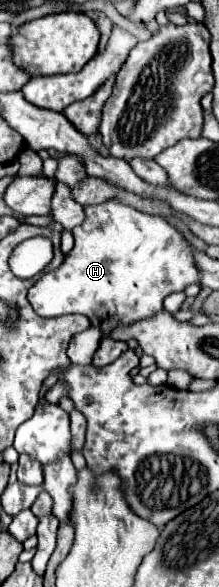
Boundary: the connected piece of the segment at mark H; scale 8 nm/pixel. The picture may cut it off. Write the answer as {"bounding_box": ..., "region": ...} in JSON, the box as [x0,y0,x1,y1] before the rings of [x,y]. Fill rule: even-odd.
{"bounding_box":[29,200,201,334],"region":[[[109,200],[105,204],[85,206],[85,222],[73,228],[75,246],[57,270],[45,272],[31,288],[29,302],[39,316],[55,318],[61,314],[83,314],[89,318],[93,328],[99,328],[105,334],[111,334],[115,326],[127,326],[137,320],[149,318],[163,310],[163,298],[185,290],[189,284],[199,284],[201,274],[195,266],[195,258],[189,242],[161,216],[143,214],[131,206],[121,204],[119,200]]]}

